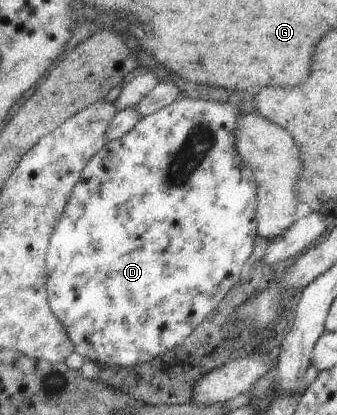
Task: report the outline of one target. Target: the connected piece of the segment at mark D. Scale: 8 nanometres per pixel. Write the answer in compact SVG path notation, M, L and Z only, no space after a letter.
M179 99L159 112L141 119L135 128L116 141L109 141L83 169L65 212L51 237L47 255L46 287L50 307L66 327L81 358L122 369L137 369L158 356L173 352L184 344L221 301L236 289L245 273L247 260L253 256L258 235L258 182L251 167L242 159L236 147L236 128L241 112L232 103L215 100Z

